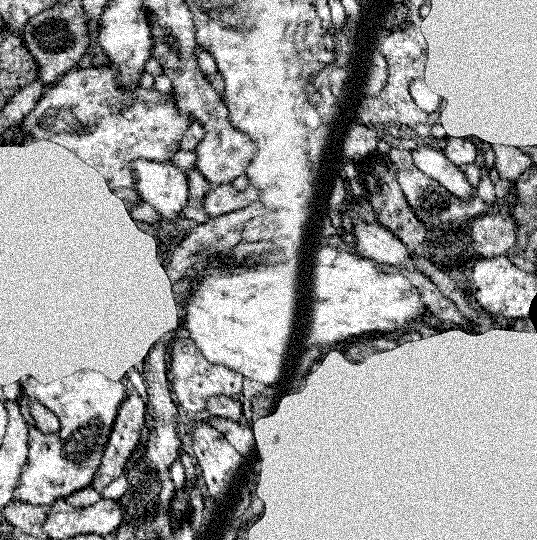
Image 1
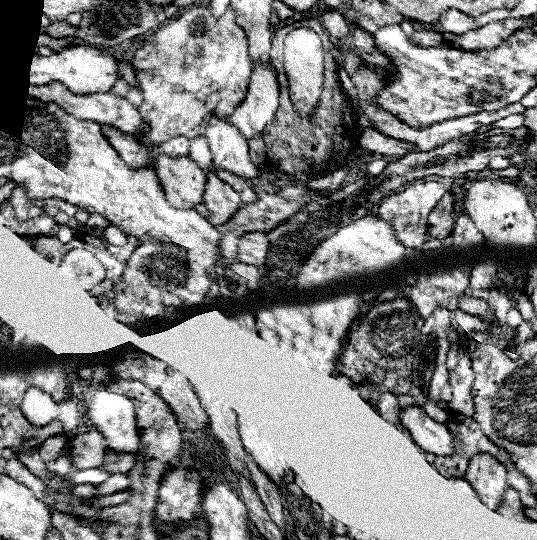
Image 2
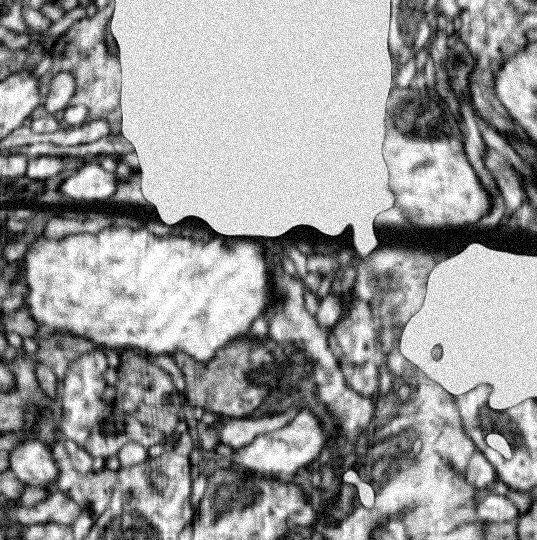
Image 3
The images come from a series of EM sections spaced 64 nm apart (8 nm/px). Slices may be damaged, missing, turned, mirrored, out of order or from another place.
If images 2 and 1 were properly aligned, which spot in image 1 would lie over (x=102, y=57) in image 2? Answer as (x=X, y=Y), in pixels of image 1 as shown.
(x=111, y=34)

